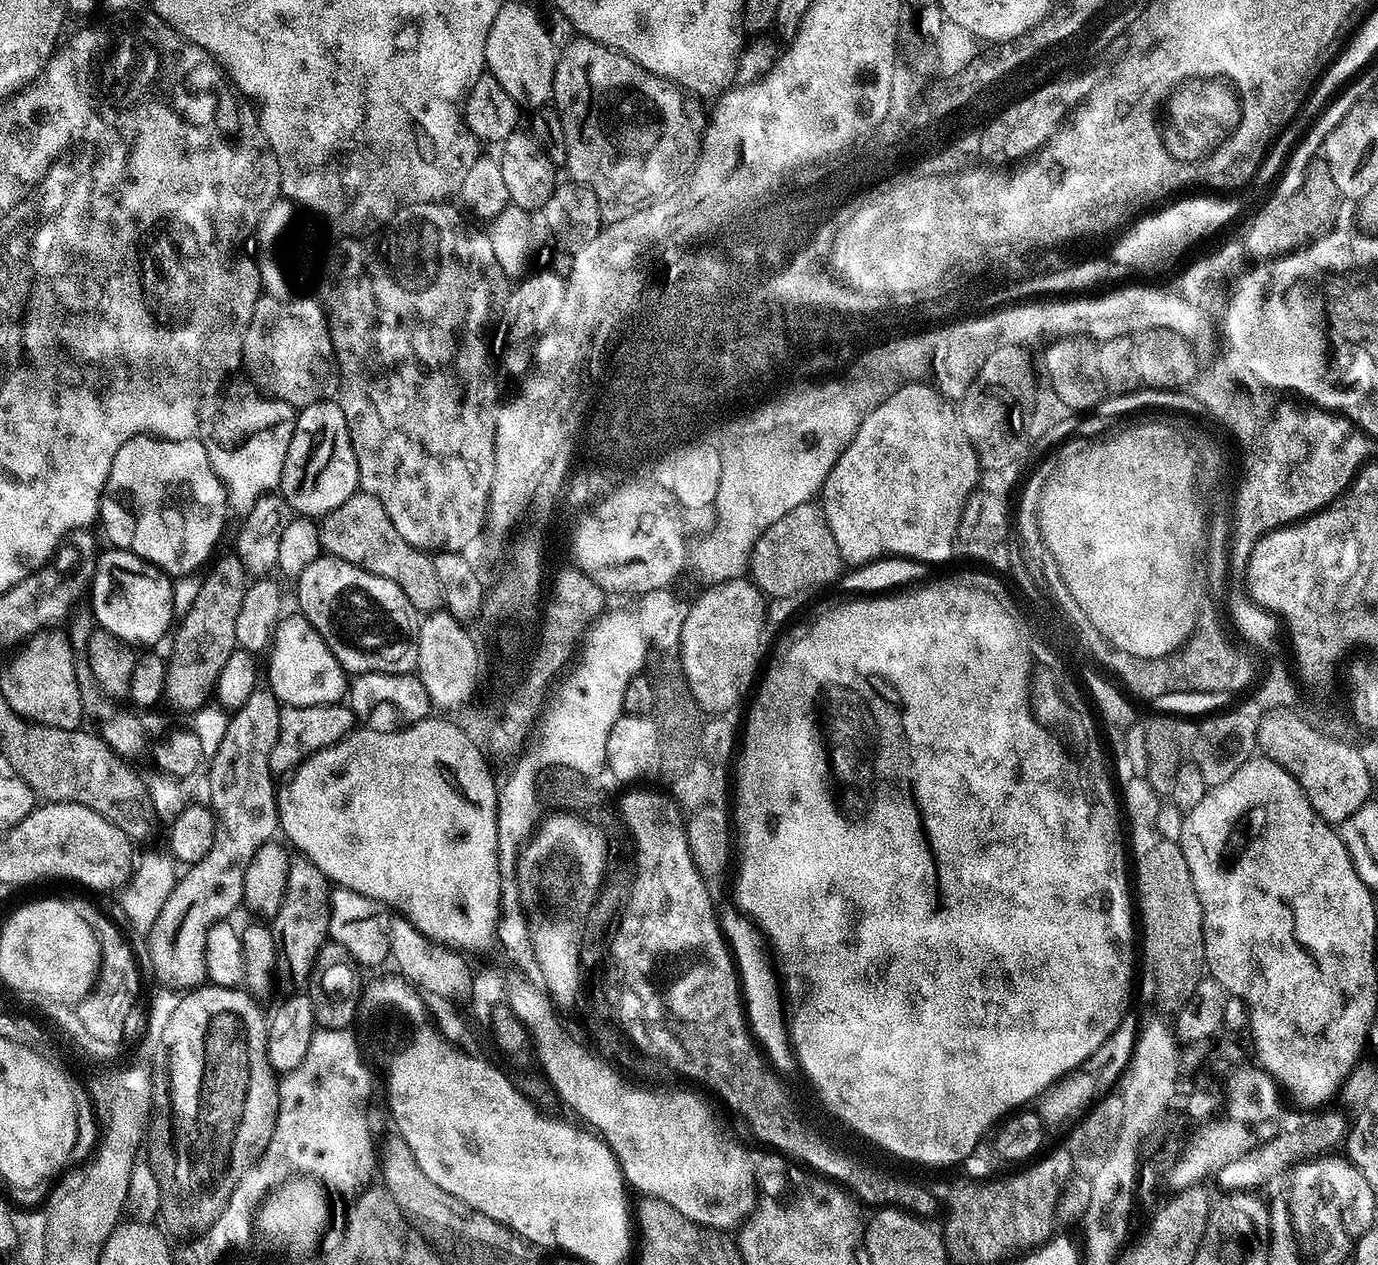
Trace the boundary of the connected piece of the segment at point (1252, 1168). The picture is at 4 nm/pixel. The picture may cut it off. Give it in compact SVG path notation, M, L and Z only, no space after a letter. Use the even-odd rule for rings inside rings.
M1320 1110L1317 1116L1312 1116L1305 1122L1304 1128L1300 1128L1297 1132L1280 1132L1277 1136L1272 1136L1268 1141L1257 1143L1255 1148L1250 1149L1246 1154L1242 1154L1242 1158L1234 1158L1234 1162L1230 1162L1222 1169L1224 1176L1224 1188L1228 1190L1260 1190L1265 1187L1268 1179L1273 1179L1279 1171L1286 1171L1290 1166L1295 1166L1301 1162L1307 1162L1313 1158L1319 1158L1325 1154L1331 1153L1333 1150L1345 1143L1346 1137L1350 1131L1350 1120L1347 1120L1340 1112L1324 1112L1328 1110Z

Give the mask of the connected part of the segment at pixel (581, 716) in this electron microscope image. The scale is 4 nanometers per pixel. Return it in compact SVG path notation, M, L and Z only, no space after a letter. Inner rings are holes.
M605 611L601 620L591 625L583 648L588 660L567 677L563 704L552 712L546 734L542 734L541 738L548 760L568 760L568 764L576 764L576 773L586 778L588 768L596 768L596 764L600 764L600 756L606 759L608 731L623 710L621 693L624 692L624 684L629 681L629 672L637 668L644 654L640 624L636 624L632 616L611 616Z

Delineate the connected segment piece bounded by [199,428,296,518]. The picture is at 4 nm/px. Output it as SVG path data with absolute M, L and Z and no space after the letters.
M274 428L274 434L260 434L260 442L246 444L240 450L220 450L214 440L199 438L202 446L206 446L206 458L210 458L210 466L214 474L224 483L228 495L228 506L231 515L243 518L249 514L255 502L263 495L275 493L280 486L282 466L286 462L286 450L290 450L290 438L296 428Z

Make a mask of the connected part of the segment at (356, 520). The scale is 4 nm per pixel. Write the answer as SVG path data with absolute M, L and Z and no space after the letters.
M358 490L342 506L327 514L319 521L320 547L327 555L342 558L354 566L364 568L370 574L378 574L382 578L390 578L410 598L410 606L414 606L421 614L435 612L441 607L444 595L438 582L438 574L434 574L434 562L427 551L416 548L398 530L394 530L394 522L390 522L390 514L386 514L386 506L374 494Z

